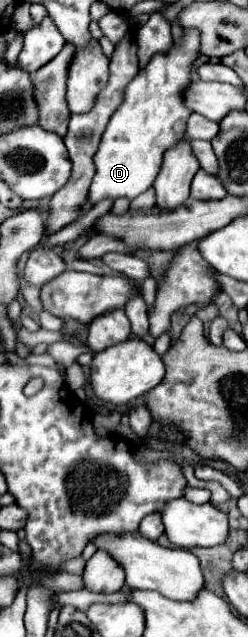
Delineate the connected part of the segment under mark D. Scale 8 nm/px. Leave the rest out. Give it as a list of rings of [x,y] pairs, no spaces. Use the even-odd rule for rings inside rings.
[[[185,31],[183,43],[169,53],[157,53],[129,83],[123,105],[113,113],[95,155],[95,177],[89,187],[91,203],[103,199],[135,199],[145,193],[159,175],[163,153],[185,137],[191,111],[183,103],[183,89],[191,83],[191,65],[199,55],[199,33]]]

